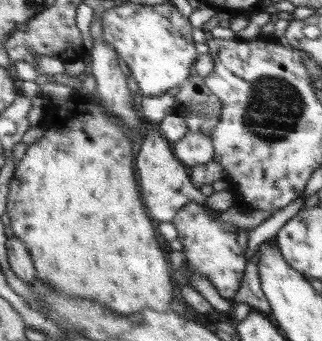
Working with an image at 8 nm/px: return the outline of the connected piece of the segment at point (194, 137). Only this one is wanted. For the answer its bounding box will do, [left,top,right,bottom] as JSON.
[173,131,214,168]

